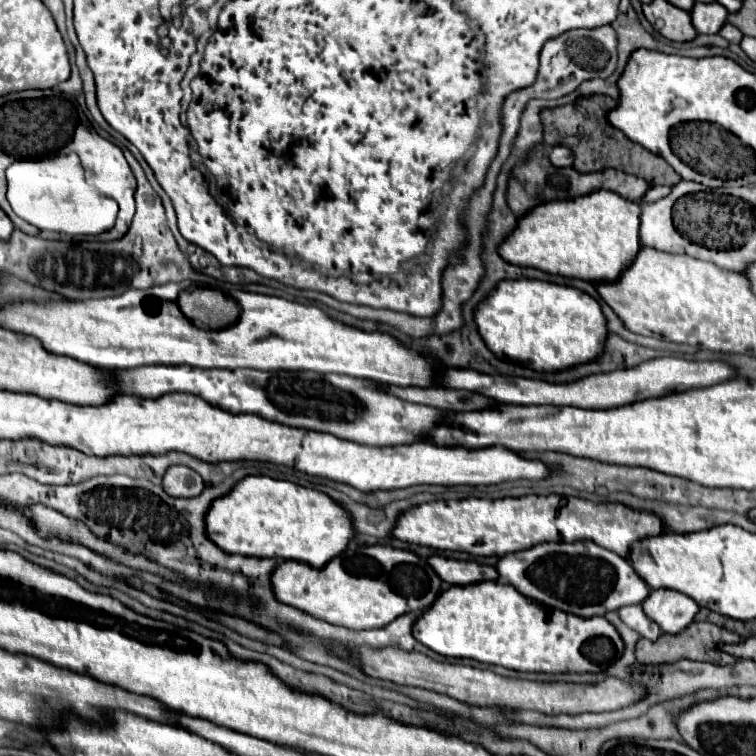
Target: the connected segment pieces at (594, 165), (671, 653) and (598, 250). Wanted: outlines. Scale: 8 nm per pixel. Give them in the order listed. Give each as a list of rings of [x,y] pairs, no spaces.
[[[594,94],[590,98],[578,98],[576,102],[570,102],[566,106],[544,108],[540,112],[540,118],[544,124],[544,144],[550,144],[550,146],[564,144],[566,148],[570,148],[574,152],[574,168],[582,174],[614,168],[620,172],[640,176],[650,186],[654,186],[654,184],[666,184],[666,186],[678,184],[682,180],[682,176],[662,156],[642,148],[640,144],[634,144],[620,130],[616,130],[608,124],[606,112],[612,110],[616,104],[618,102],[610,96]]]
[[[692,622],[688,628],[684,628],[678,634],[662,634],[656,642],[650,642],[646,638],[640,638],[636,644],[636,660],[640,664],[664,664],[664,662],[676,662],[680,658],[688,658],[688,660],[702,660],[702,662],[710,662],[718,656],[718,644],[724,642],[738,642],[740,638],[734,632],[728,632],[724,628],[718,628],[716,624],[704,622],[704,634],[702,634],[702,624],[700,622]]]
[[[598,190],[572,200],[550,200],[534,206],[506,236],[498,254],[518,266],[538,268],[548,274],[580,278],[588,282],[614,280],[636,256],[640,224],[640,204],[630,204],[622,196]]]

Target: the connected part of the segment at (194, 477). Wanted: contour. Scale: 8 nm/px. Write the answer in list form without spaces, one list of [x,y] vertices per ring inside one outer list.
[[[170,466],[164,474],[164,490],[174,498],[192,498],[204,490],[204,480],[186,466]]]

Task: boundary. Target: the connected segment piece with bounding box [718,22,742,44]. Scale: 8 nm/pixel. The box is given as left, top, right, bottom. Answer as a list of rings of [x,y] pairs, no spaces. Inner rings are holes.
[[[724,24],[722,26],[722,30],[718,32],[722,38],[726,38],[728,42],[732,42],[732,44],[740,44],[740,40],[742,40],[742,32],[738,32],[738,28],[734,28],[732,24]]]

